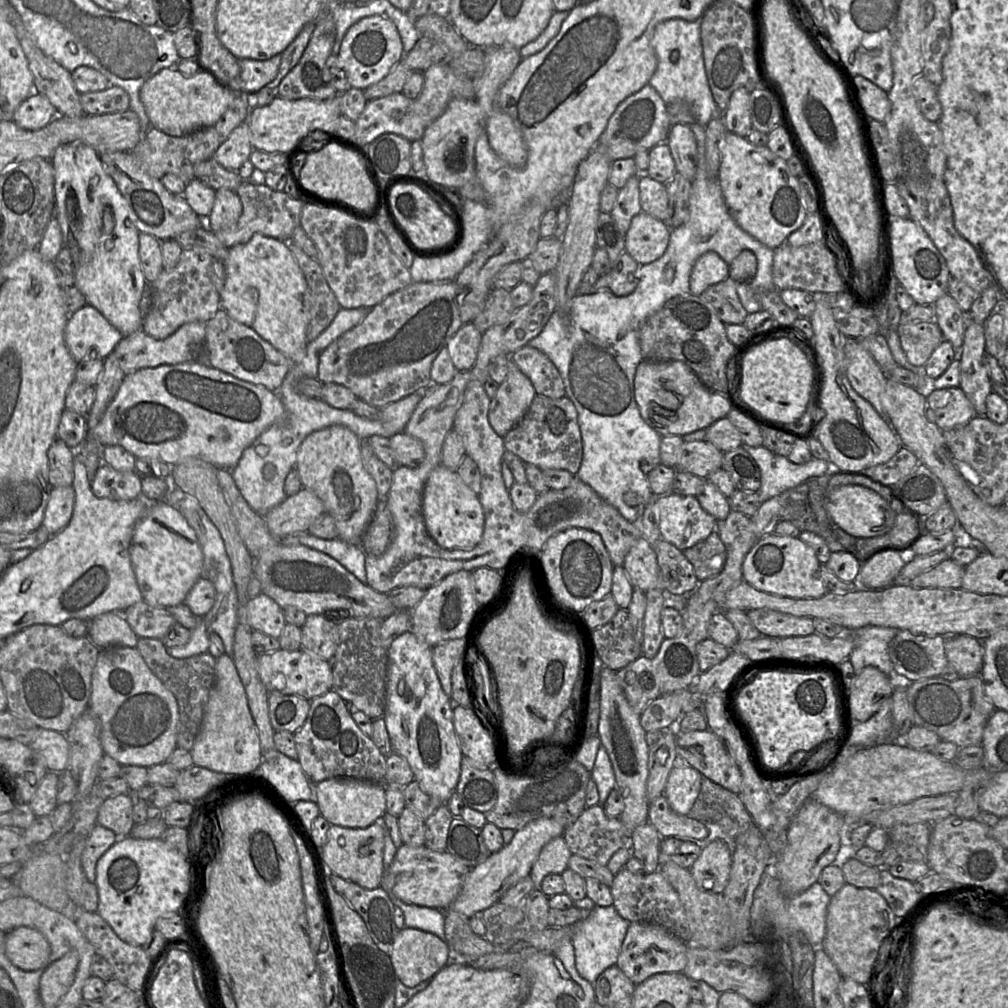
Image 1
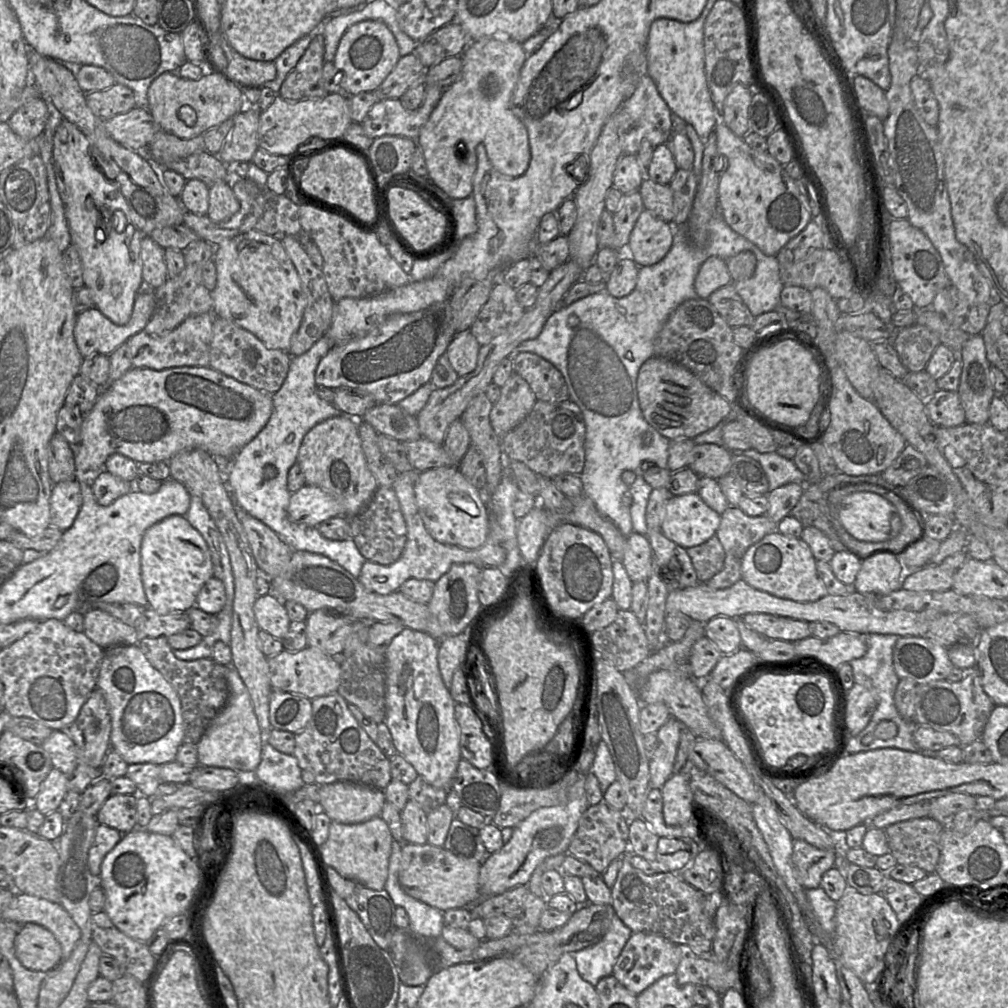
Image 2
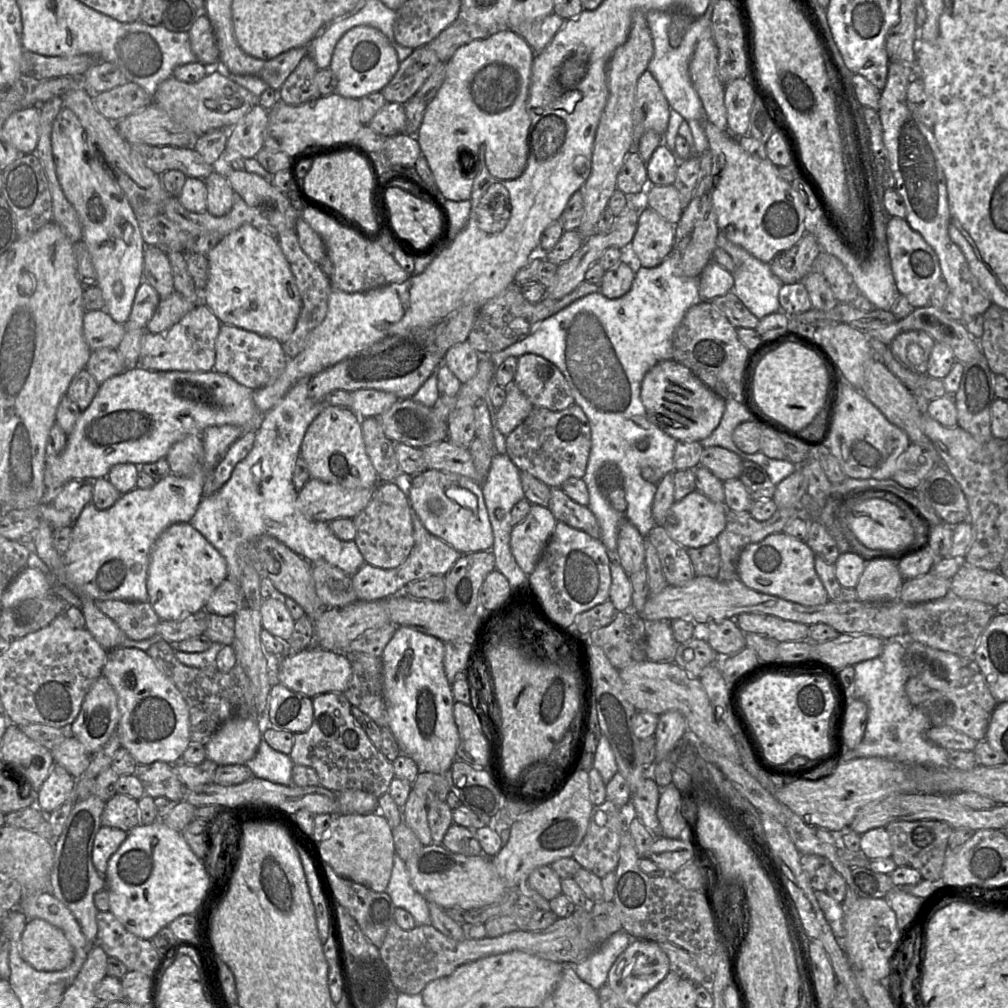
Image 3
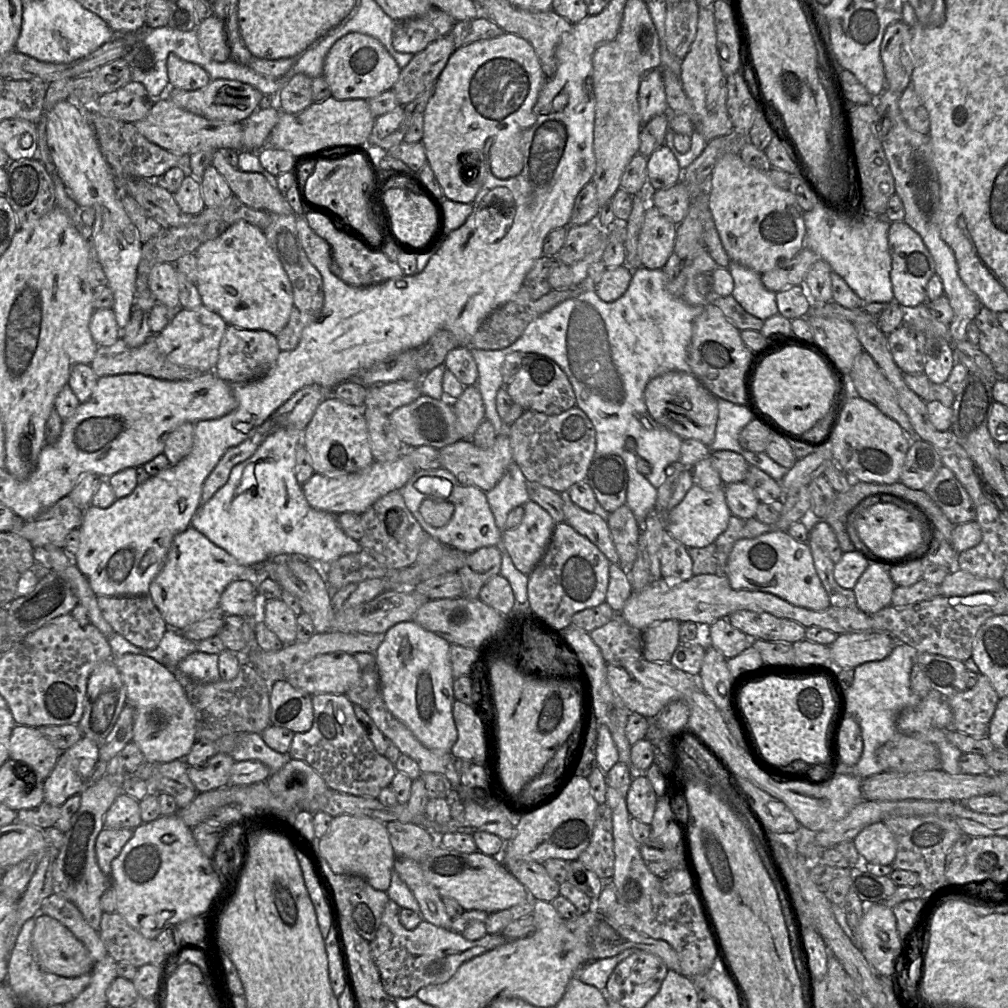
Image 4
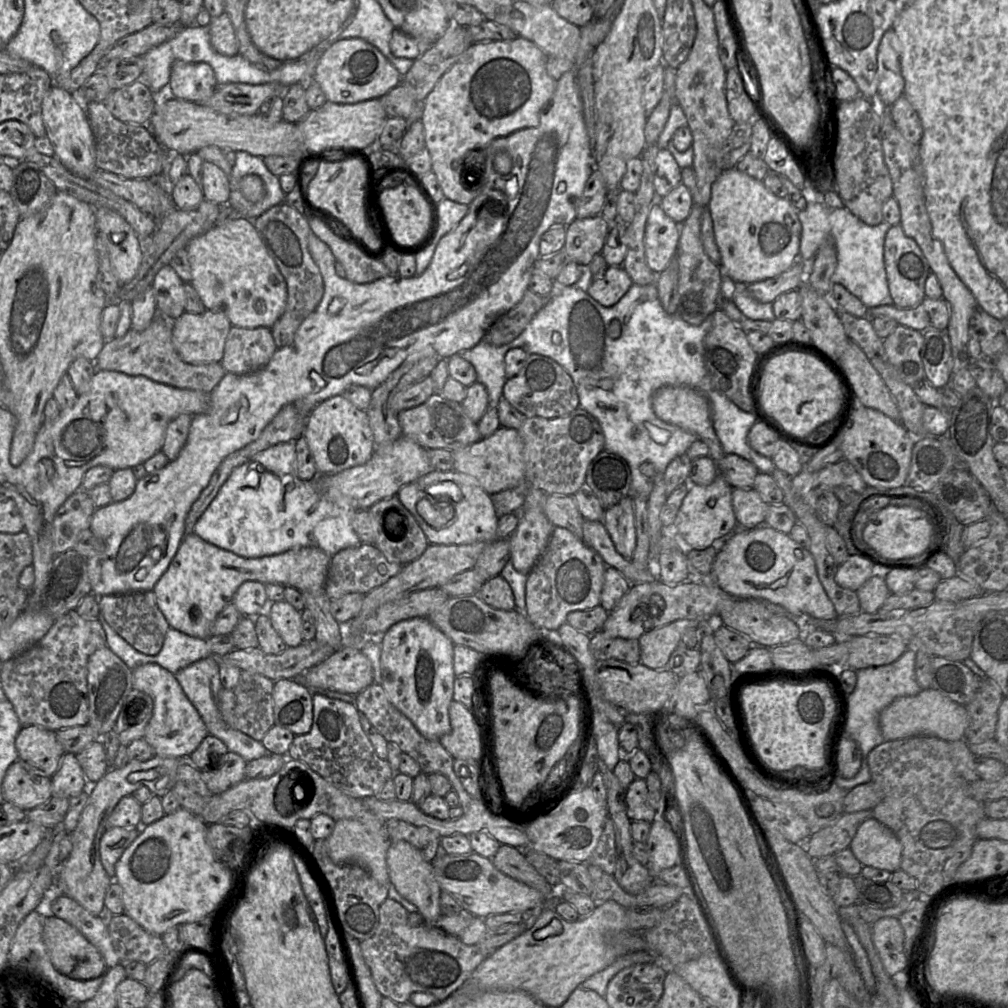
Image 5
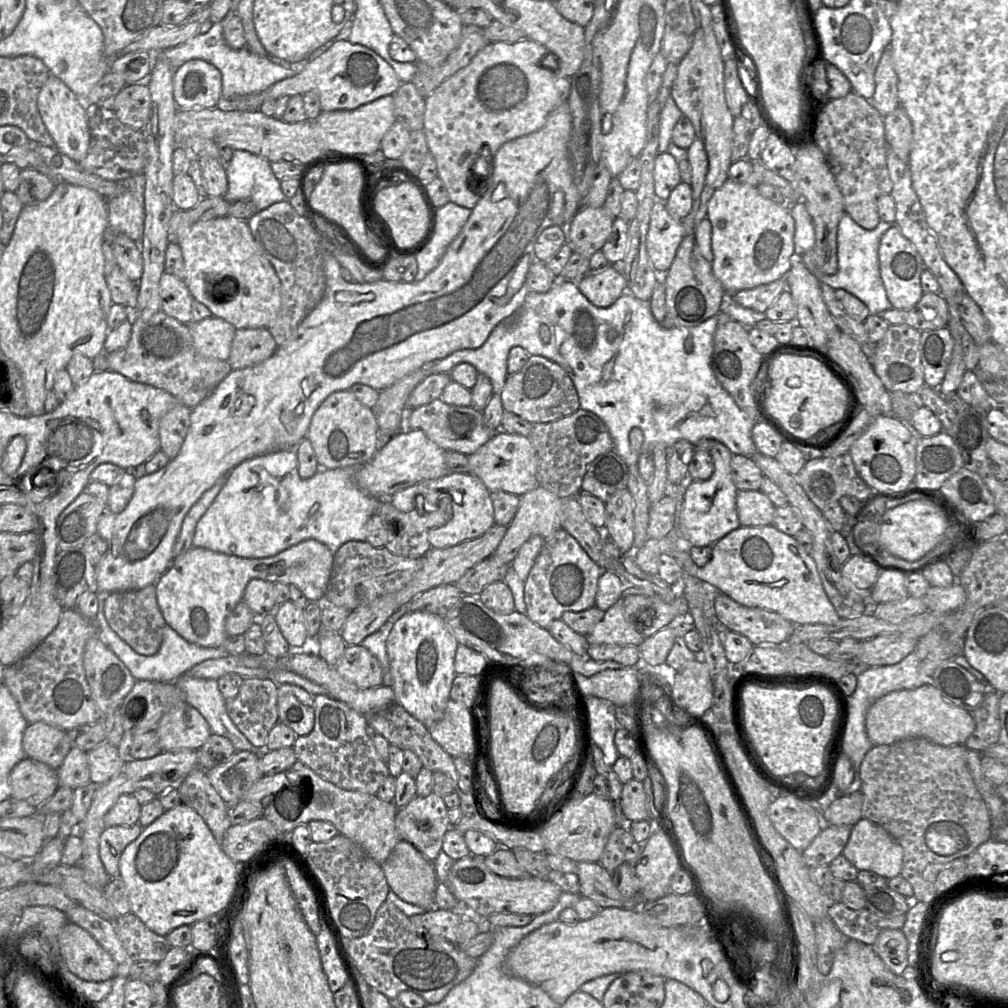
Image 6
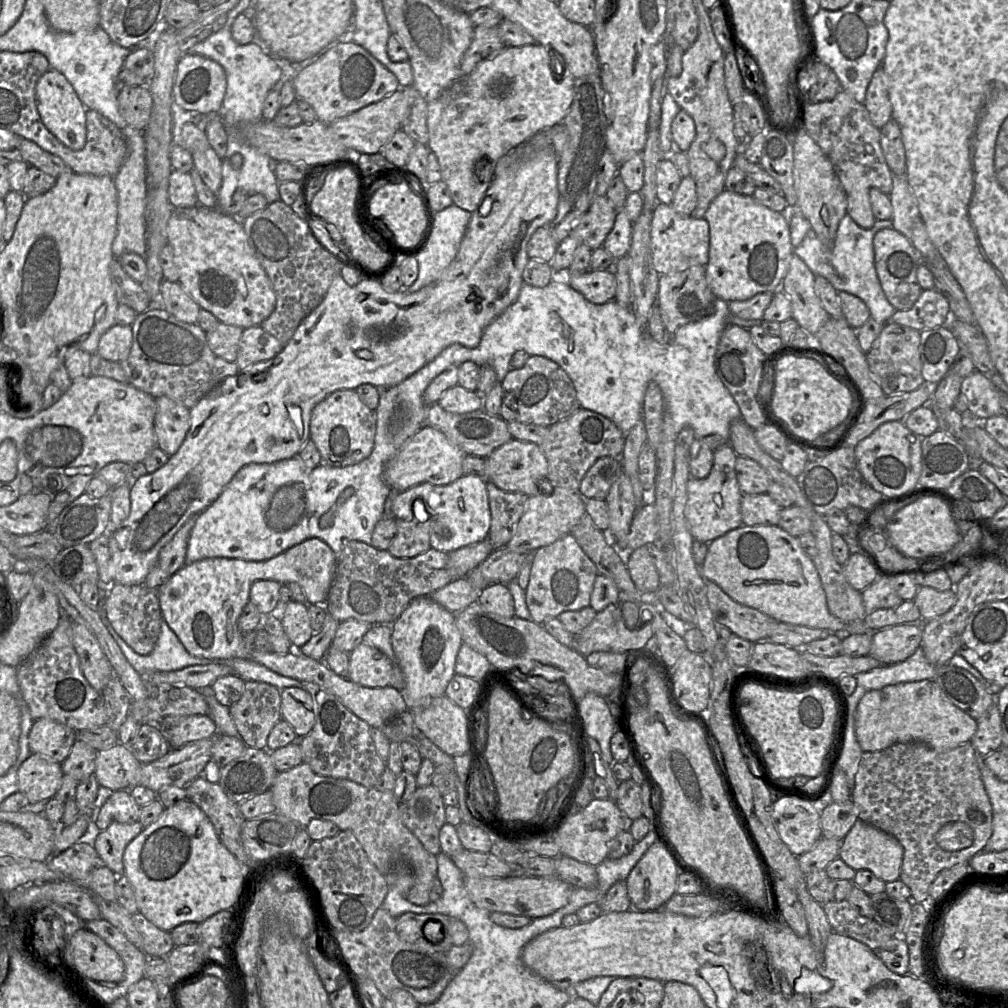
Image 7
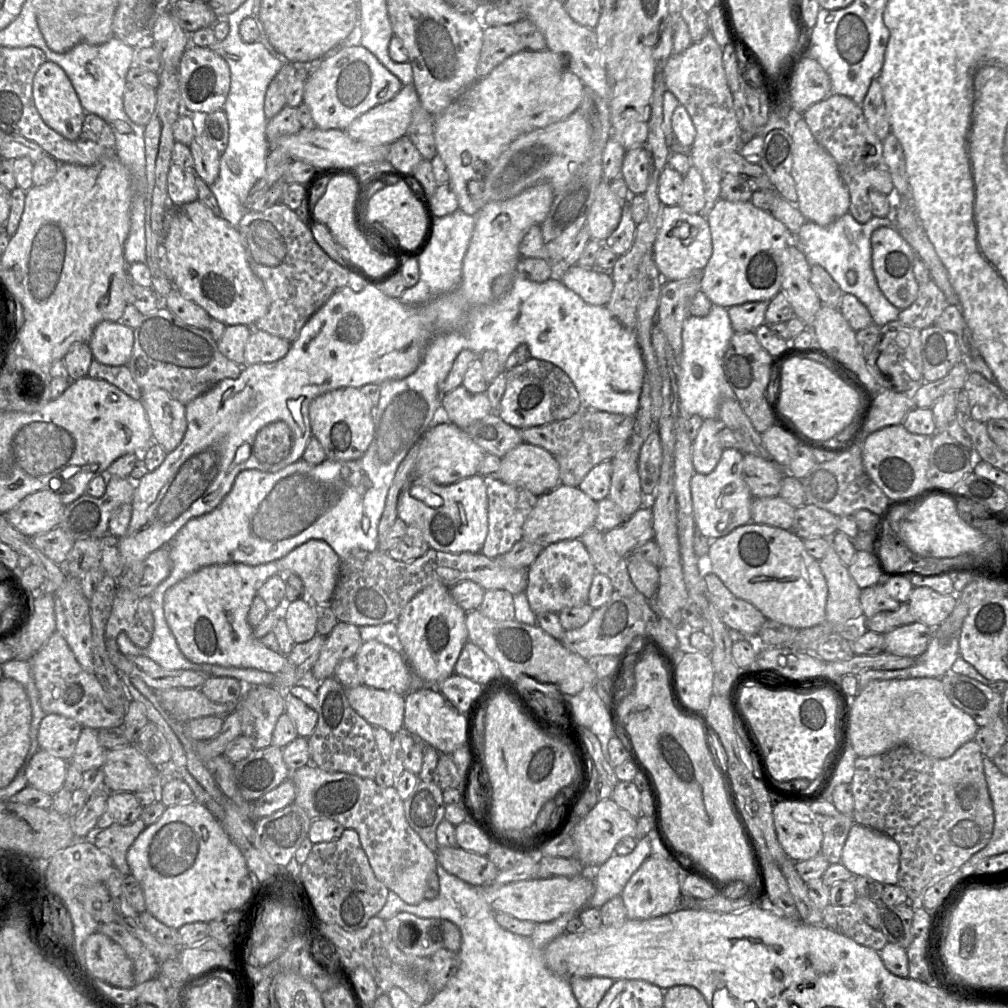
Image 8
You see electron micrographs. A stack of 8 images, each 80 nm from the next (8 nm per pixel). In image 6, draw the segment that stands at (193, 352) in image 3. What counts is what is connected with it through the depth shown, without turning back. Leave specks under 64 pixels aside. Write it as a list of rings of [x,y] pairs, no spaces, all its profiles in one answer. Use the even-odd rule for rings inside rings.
[[[215,316],[187,324],[196,351],[203,357],[227,360],[236,328]]]

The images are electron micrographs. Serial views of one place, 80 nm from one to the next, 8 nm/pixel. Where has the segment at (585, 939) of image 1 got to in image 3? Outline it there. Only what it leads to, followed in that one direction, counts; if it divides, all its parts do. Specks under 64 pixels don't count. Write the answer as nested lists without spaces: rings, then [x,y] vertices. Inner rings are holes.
[[[624,929],[614,932],[586,959],[575,966],[578,977],[598,991],[607,981],[610,967],[632,939],[638,938],[633,938]]]

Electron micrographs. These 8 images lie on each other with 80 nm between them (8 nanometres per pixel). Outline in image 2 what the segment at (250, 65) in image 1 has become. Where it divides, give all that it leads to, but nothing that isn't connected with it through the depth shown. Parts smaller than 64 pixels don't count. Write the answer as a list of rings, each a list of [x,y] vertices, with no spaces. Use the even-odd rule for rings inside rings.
[[[226,38],[222,39],[222,50],[228,63],[225,72],[234,84],[261,88],[265,82],[276,78],[277,69],[274,61],[247,59],[236,52]]]

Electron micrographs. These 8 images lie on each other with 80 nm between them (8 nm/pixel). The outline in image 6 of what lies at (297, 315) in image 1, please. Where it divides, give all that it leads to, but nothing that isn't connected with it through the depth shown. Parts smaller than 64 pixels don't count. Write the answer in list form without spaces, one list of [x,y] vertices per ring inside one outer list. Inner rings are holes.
[[[224,216],[198,221],[184,230],[177,244],[184,260],[183,281],[193,299],[236,329],[268,328],[280,309],[281,283],[255,242],[247,220]]]

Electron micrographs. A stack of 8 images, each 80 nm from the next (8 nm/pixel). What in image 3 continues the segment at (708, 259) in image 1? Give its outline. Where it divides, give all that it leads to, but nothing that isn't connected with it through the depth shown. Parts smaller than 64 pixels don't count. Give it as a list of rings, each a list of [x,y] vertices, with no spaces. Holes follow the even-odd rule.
[[[711,260],[699,277],[699,293],[702,300],[713,300],[730,292],[734,286],[731,272]]]

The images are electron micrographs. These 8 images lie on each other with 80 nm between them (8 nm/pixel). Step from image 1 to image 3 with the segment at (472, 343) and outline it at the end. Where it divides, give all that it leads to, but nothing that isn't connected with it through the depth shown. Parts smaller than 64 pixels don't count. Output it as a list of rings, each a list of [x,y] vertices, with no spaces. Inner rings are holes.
[[[468,341],[453,345],[444,355],[444,364],[464,384],[477,372],[480,353]]]

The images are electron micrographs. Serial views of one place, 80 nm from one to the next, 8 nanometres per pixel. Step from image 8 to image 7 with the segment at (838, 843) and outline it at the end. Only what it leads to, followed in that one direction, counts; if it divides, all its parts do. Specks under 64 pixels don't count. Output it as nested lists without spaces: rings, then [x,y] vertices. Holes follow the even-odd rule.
[[[852,800],[843,803],[833,801],[821,812],[822,835],[842,841],[857,820],[857,809]]]

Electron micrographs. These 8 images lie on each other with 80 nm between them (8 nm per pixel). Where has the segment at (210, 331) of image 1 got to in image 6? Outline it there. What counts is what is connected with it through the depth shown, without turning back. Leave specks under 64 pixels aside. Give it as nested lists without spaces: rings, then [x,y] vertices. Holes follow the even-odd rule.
[[[267,328],[236,329],[227,362],[232,370],[248,368],[267,360],[277,348]]]

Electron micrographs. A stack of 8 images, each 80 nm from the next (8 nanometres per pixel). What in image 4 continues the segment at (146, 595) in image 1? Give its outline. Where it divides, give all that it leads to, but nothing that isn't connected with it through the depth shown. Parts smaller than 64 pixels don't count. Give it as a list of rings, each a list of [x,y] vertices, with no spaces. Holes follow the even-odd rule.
[[[191,525],[183,532],[178,533],[172,542],[161,571],[152,580],[149,587],[149,596],[159,610],[170,629],[183,629],[191,623],[201,619],[208,611],[219,607],[221,594],[228,584],[235,580],[249,580],[259,583],[261,578],[266,578],[262,567],[264,562],[252,566],[241,565],[232,555],[223,548],[215,545],[206,536]]]

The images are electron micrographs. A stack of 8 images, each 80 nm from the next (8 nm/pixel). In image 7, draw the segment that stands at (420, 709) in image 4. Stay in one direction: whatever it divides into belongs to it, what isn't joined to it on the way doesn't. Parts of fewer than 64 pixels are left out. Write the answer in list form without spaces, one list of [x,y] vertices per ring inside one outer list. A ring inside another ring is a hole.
[[[430,596],[417,597],[392,624],[391,642],[404,676],[405,686],[400,692],[408,709],[429,704],[433,698],[445,694],[449,681],[456,674],[456,657],[463,644],[454,613]]]

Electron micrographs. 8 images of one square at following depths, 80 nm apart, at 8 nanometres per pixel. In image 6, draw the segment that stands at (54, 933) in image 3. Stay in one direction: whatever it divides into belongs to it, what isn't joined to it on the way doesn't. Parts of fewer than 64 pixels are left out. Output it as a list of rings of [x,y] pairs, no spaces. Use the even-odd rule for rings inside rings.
[[[68,921],[58,935],[58,944],[63,964],[78,978],[101,982],[116,976],[112,956],[79,925]]]

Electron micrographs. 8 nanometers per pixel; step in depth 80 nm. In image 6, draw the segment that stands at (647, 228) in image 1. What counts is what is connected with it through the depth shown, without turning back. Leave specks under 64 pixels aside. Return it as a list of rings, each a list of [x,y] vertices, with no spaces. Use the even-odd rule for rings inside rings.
[[[656,202],[650,215],[646,247],[650,263],[659,275],[665,275],[676,256],[685,230],[663,203]]]

